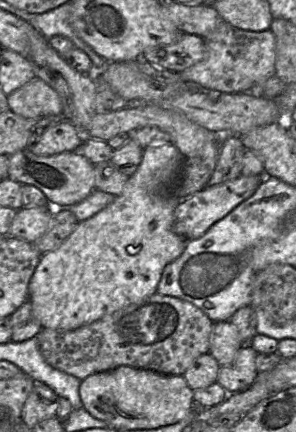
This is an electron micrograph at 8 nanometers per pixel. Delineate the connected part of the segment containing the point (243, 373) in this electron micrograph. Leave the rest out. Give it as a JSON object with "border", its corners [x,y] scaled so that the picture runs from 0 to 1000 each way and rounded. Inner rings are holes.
{"border":[[[824,799],[780,843],[743,850],[733,884],[770,912],[824,905],[855,889],[875,866],[861,838],[868,822],[848,799]]]}

